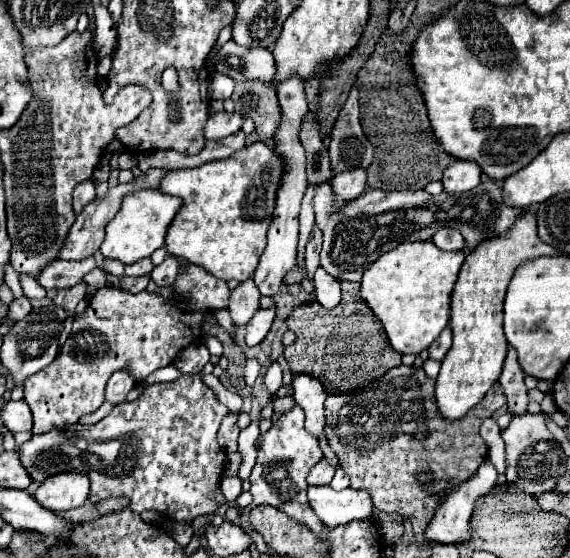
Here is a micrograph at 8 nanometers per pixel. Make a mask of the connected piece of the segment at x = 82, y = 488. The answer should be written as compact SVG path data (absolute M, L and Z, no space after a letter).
M65 471L45 479L37 491L35 499L49 511L69 511L81 507L89 495L89 477L79 471Z

